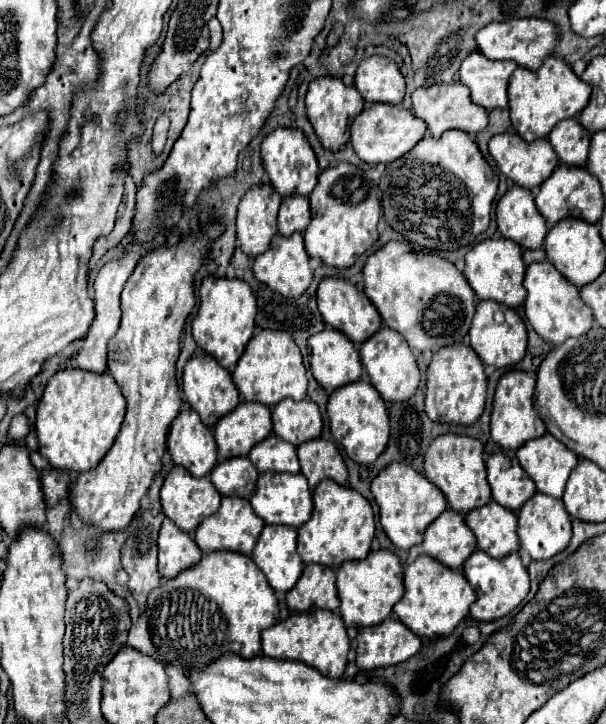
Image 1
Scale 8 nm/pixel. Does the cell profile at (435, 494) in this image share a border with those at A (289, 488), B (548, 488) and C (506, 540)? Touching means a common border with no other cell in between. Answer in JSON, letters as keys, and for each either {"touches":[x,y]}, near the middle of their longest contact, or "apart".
{"A":"apart","B":"apart","C":"apart"}

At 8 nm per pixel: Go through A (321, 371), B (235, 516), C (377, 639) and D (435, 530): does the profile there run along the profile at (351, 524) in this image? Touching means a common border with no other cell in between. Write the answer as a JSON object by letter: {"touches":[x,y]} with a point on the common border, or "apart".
{"A":"apart","B":"apart","C":"apart","D":"apart"}

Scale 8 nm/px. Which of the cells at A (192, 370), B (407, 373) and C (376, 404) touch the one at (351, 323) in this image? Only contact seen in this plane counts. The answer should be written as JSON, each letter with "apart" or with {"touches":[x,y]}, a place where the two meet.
{"A":"apart","B":{"touches":[371,335]},"C":"apart"}

